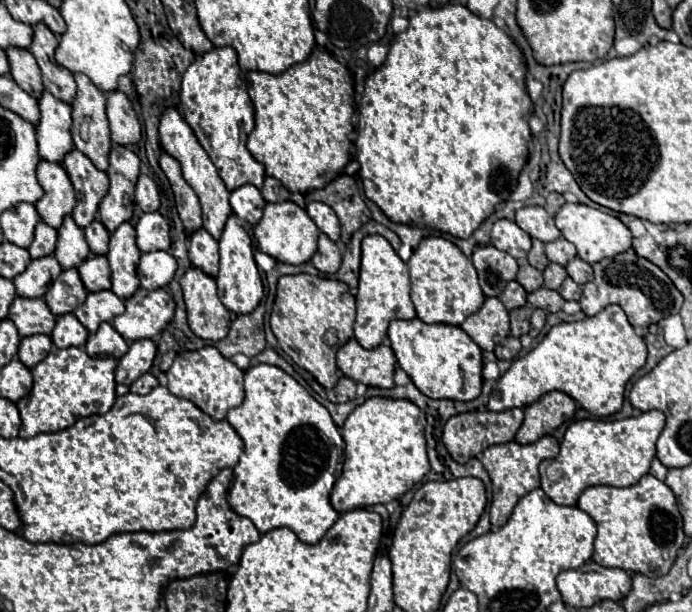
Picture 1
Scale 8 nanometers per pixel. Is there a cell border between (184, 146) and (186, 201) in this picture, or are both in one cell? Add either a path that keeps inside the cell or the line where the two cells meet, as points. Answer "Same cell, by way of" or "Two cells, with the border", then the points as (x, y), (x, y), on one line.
Two cells, with the border (163, 152), (177, 160), (185, 182), (191, 186), (199, 197), (202, 210), (202, 227)

